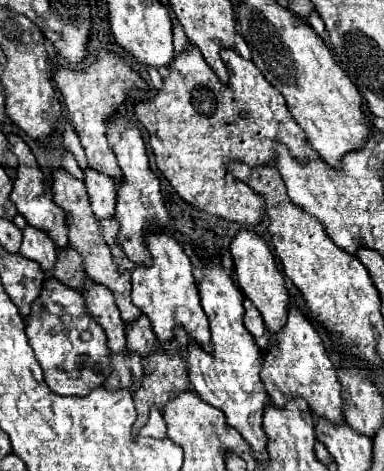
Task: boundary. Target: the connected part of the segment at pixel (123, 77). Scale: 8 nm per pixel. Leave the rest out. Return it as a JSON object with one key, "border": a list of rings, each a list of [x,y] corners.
{"border":[[[100,54],[98,60],[94,64],[90,64],[86,70],[74,70],[74,68],[58,68],[54,74],[56,86],[62,94],[62,100],[66,104],[68,110],[68,120],[74,126],[74,132],[80,138],[80,144],[86,152],[88,164],[114,178],[120,180],[122,178],[122,170],[118,168],[116,156],[108,146],[108,118],[112,118],[130,98],[132,90],[148,90],[146,82],[118,56],[114,54]]]}

